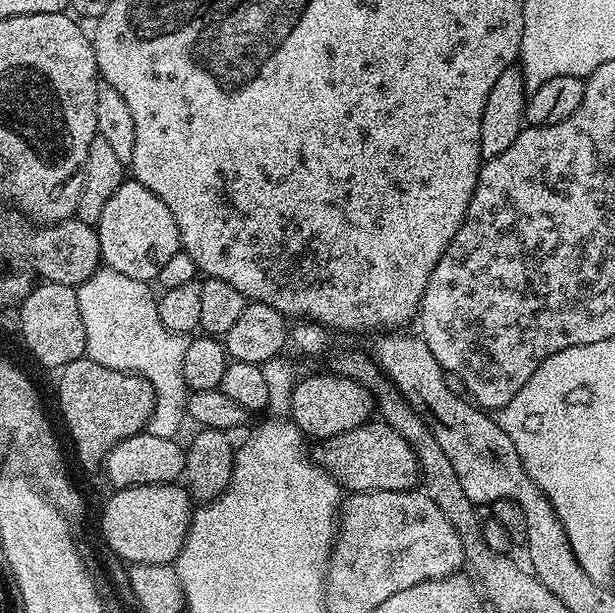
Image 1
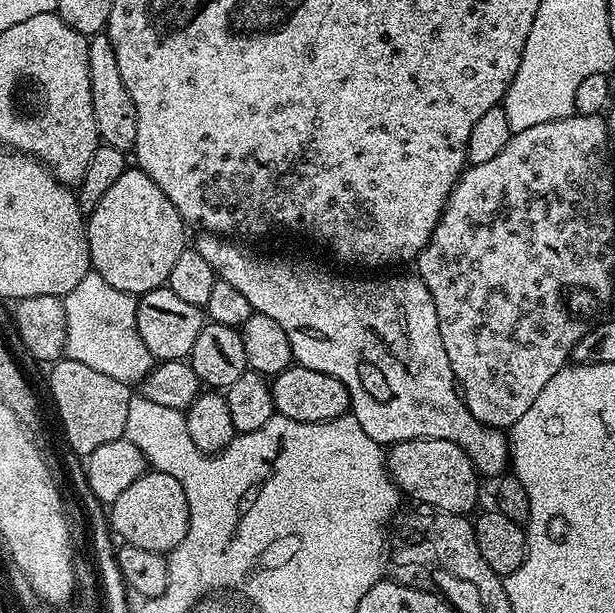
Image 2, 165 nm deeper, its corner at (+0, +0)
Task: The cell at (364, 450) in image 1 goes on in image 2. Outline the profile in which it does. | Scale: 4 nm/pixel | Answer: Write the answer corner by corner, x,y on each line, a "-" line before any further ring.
407,440
391,445
386,467
393,484
405,497
413,496
417,505
428,504
444,512
471,513
480,496
481,477
470,458
454,442
445,440

